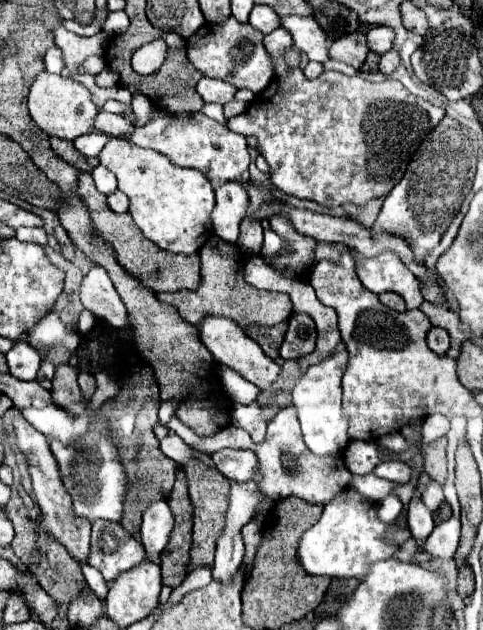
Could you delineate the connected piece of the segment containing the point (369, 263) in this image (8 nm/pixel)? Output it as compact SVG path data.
M350 250L350 254L356 258L356 272L360 282L370 292L396 292L406 300L406 306L410 310L422 304L422 284L396 254L384 252L376 258L364 258L356 250Z

